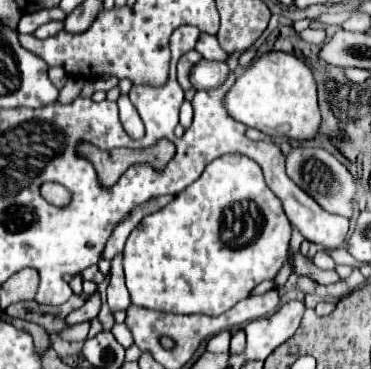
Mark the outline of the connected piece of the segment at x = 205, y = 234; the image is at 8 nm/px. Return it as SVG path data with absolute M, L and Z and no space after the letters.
M241 154L219 156L203 170L199 180L177 194L177 198L165 208L145 216L129 234L123 248L123 272L131 302L171 314L217 316L231 310L239 300L245 300L263 280L273 280L289 258L293 258L293 274L297 276L310 278L317 284L339 280L335 270L321 270L301 252L291 252L289 238L291 224L279 198L265 184L259 164Z

